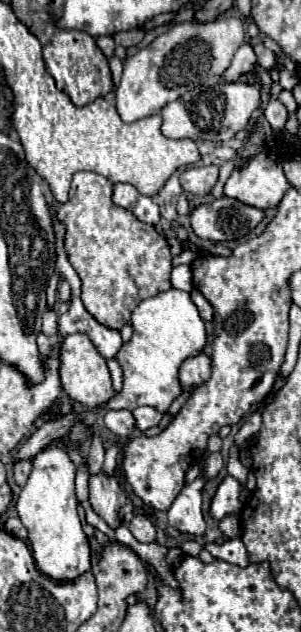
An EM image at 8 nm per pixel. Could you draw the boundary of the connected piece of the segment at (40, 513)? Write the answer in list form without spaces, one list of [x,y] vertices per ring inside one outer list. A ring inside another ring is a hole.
[[[47,446],[33,458],[33,470],[21,488],[17,512],[29,530],[29,544],[37,568],[53,580],[73,580],[91,570],[89,540],[77,516],[75,496],[75,464],[65,448]]]

